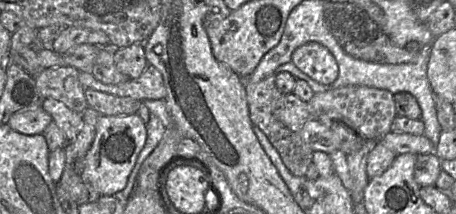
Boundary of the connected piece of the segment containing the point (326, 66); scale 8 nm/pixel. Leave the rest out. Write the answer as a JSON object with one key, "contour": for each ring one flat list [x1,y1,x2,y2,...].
{"contour":[[308,42,292,54,292,63,318,83,329,85,338,77,339,67,332,53,322,44]]}

